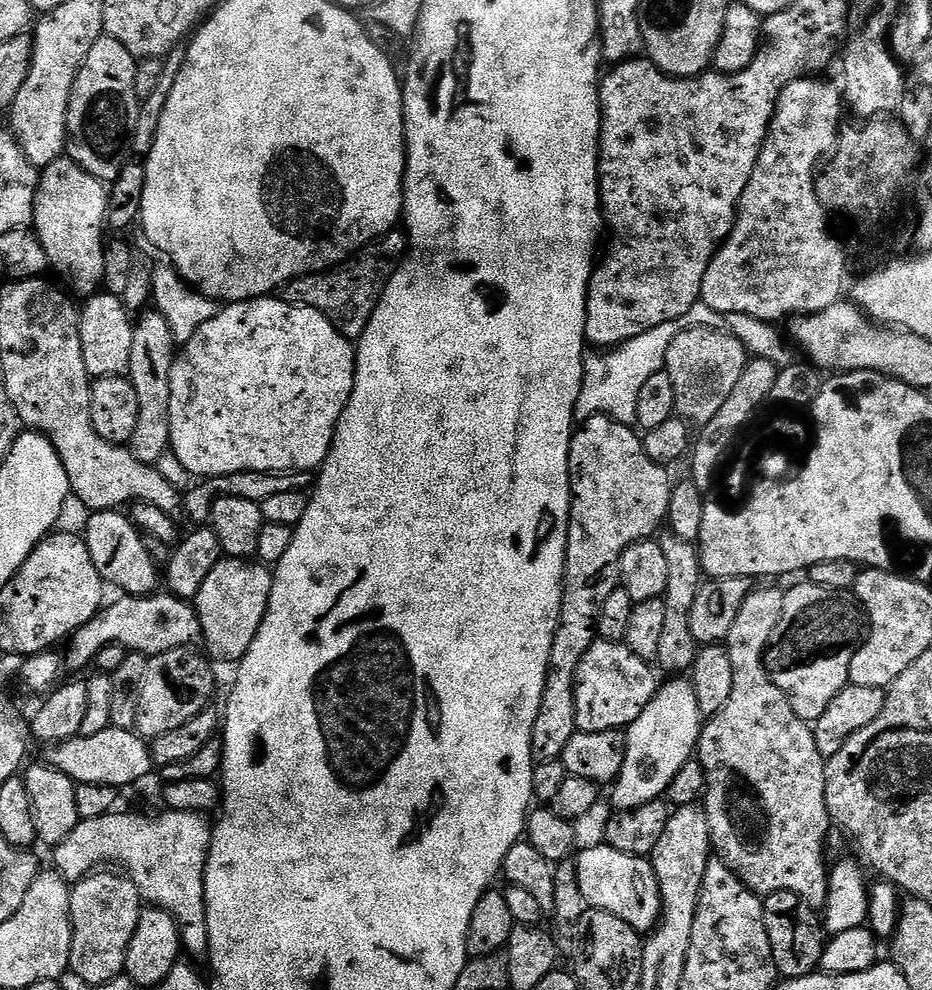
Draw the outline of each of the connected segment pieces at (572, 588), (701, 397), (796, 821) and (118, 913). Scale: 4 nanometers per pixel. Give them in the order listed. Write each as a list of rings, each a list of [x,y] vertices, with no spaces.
[[[592,416],[575,429],[572,445],[568,448],[568,469],[572,505],[568,515],[564,593],[560,621],[550,650],[542,706],[538,710],[538,718],[534,718],[532,759],[536,762],[560,760],[566,750],[566,742],[570,742],[570,738],[578,731],[576,727],[578,662],[582,662],[582,654],[586,654],[593,640],[597,639],[596,619],[602,610],[602,602],[606,602],[606,598],[610,598],[610,594],[618,586],[622,554],[631,544],[636,544],[639,540],[651,540],[661,531],[668,518],[670,494],[674,483],[673,477],[668,477],[669,469],[663,464],[654,463],[648,457],[643,439],[629,425],[620,424],[609,416]]]
[[[691,328],[678,334],[678,338],[670,342],[670,350],[666,350],[664,363],[664,371],[670,374],[676,395],[675,415],[692,426],[708,424],[710,418],[722,410],[730,390],[734,390],[738,378],[742,378],[742,370],[749,359],[748,349],[730,334],[705,328]]]
[[[757,587],[744,599],[734,618],[734,626],[730,626],[726,647],[734,690],[730,690],[730,702],[700,729],[698,759],[706,774],[702,807],[708,819],[715,859],[730,866],[751,892],[761,897],[772,892],[789,892],[805,904],[820,906],[828,897],[829,874],[826,864],[824,868],[824,839],[830,829],[824,801],[826,760],[814,742],[812,728],[796,719],[782,690],[774,686],[764,668],[764,651],[768,649],[774,626],[778,626],[778,618],[782,618],[783,601],[781,589]]]
[[[96,870],[75,881],[70,888],[72,907],[72,923],[76,925],[72,930],[72,945],[70,946],[70,968],[73,972],[87,973],[88,955],[100,956],[103,952],[121,951],[122,940],[116,932],[104,932],[101,936],[91,936],[80,929],[80,924],[128,924],[134,926],[138,922],[142,911],[140,891],[129,880],[127,875],[116,870]]]

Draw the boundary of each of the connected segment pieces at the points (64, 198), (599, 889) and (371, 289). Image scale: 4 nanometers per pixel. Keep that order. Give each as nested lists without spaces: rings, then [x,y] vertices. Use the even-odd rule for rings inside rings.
[[[67,158],[50,162],[39,173],[31,227],[46,250],[49,269],[60,275],[59,283],[73,297],[87,298],[101,291],[109,195],[105,181],[86,174]]]
[[[603,842],[597,848],[579,849],[575,857],[578,890],[582,890],[582,898],[586,898],[589,908],[606,910],[614,914],[614,918],[622,918],[622,922],[630,922],[634,930],[641,934],[651,933],[660,923],[660,887],[652,869],[651,859],[643,856],[622,854],[622,850],[614,850]]]
[[[361,250],[351,258],[325,272],[314,272],[310,276],[299,276],[284,285],[282,298],[288,304],[302,304],[305,308],[316,308],[347,340],[359,341],[380,300],[380,293],[389,275],[388,260],[380,252]]]

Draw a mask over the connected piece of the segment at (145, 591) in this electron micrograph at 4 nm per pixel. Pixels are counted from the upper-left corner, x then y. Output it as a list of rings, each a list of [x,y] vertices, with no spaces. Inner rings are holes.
[[[120,510],[106,512],[93,511],[88,525],[82,529],[86,546],[90,550],[90,558],[103,578],[105,585],[121,588],[121,593],[129,596],[151,596],[157,591],[156,572],[158,566],[150,558],[144,545],[144,536],[129,517]]]

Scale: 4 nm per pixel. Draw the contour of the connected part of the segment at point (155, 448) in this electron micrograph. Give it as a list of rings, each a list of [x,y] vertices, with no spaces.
[[[149,310],[133,327],[133,341],[126,379],[134,386],[138,398],[138,416],[130,450],[143,464],[156,466],[170,448],[170,370],[174,359],[174,341],[162,314]]]

